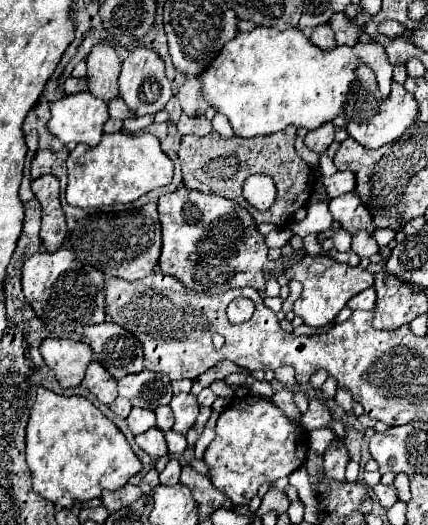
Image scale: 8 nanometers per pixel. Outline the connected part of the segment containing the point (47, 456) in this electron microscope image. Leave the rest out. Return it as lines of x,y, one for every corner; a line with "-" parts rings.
39,388
27,422
25,442
33,490
57,508
71,508
77,500
85,502
99,498
103,490
117,490
141,470
141,460
125,436
83,396
59,396

